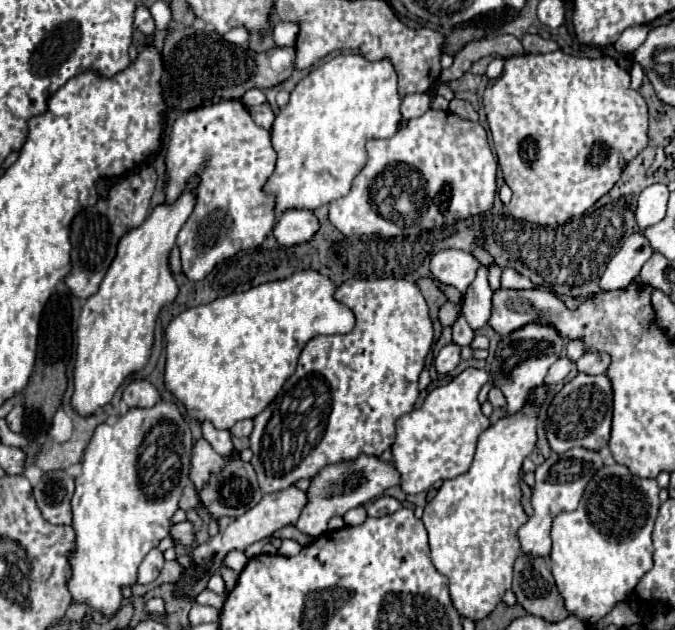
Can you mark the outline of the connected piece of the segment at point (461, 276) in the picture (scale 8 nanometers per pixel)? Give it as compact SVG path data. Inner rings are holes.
M440 250L438 254L432 256L430 270L432 270L434 278L438 278L440 282L456 286L464 294L476 276L478 264L480 262L470 252Z

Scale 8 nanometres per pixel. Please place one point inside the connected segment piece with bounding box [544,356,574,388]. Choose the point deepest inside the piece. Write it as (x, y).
(559, 370)

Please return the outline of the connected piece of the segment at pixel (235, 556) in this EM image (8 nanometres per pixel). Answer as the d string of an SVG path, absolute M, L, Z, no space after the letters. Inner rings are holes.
M232 550L232 552L228 552L228 554L222 558L222 566L230 568L230 570L234 570L234 572L240 572L240 570L246 566L246 562L248 562L248 558L246 558L246 554L240 552L240 550Z

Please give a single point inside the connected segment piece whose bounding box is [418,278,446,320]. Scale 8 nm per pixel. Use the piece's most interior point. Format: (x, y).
(435, 298)

